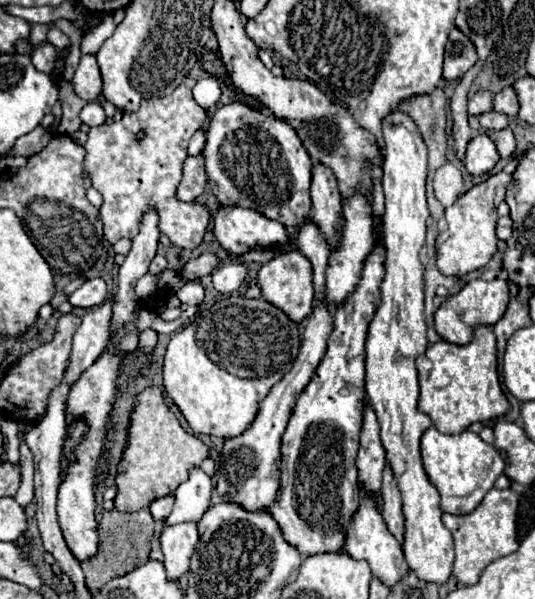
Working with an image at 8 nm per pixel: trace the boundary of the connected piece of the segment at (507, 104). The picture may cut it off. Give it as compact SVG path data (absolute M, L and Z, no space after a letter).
M505 86L499 94L495 94L495 100L493 100L493 108L497 112L503 112L507 114L509 118L517 118L517 112L519 112L519 100L517 100L517 92L513 86Z

